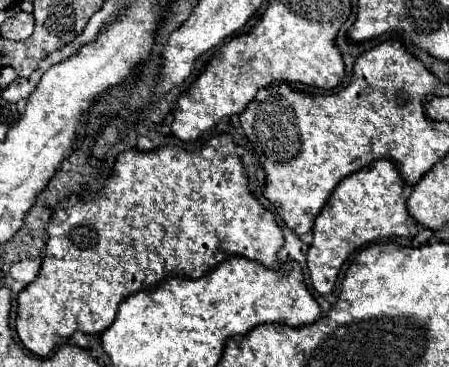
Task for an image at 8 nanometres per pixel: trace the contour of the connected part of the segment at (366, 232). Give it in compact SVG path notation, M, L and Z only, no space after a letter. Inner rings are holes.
M375 160L359 172L349 174L331 194L329 202L319 212L313 226L313 244L307 252L309 280L319 294L329 294L335 288L343 262L357 248L385 238L415 238L417 222L409 216L405 198L405 182L391 160Z

